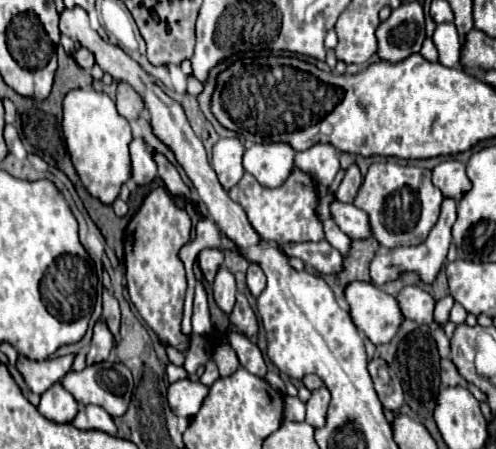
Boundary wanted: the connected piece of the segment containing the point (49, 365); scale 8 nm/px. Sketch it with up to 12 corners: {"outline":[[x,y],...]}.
{"outline":[[73,355],[17,357],[27,387],[39,395],[71,369]]}

